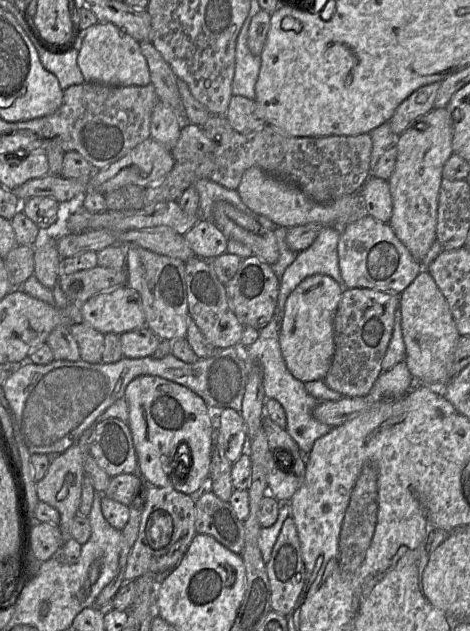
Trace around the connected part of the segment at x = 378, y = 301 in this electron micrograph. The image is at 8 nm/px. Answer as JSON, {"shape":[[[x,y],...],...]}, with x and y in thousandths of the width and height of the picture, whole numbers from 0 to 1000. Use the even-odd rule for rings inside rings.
{"shape":[[[785,456],[732,458],[711,502],[711,563],[687,601],[709,620],[738,629],[772,629],[787,623],[813,588],[813,574],[830,542],[840,493],[851,469]]]}

